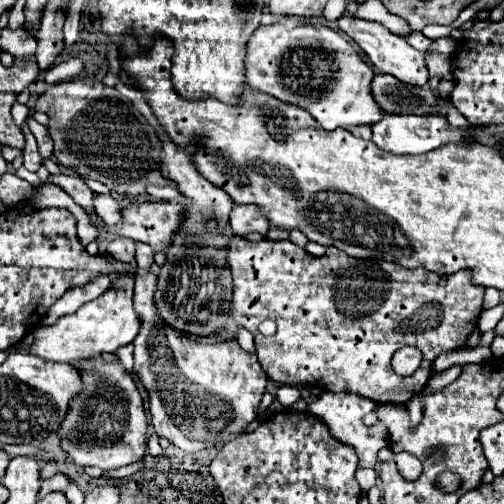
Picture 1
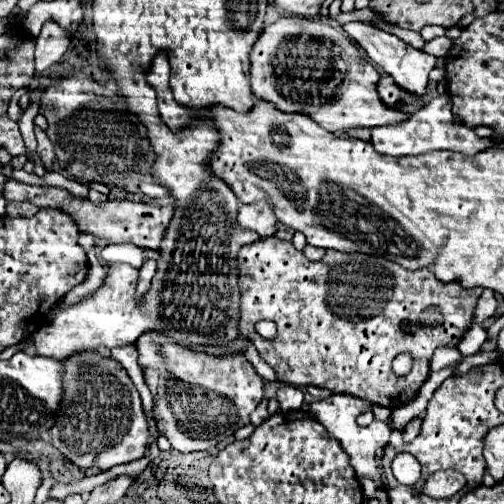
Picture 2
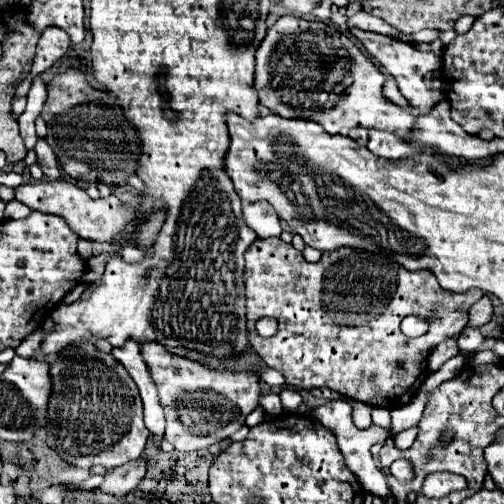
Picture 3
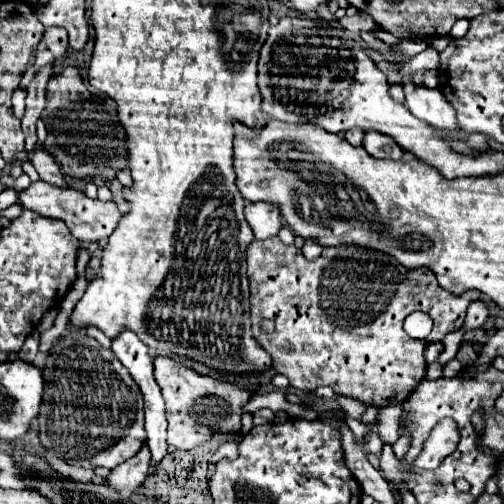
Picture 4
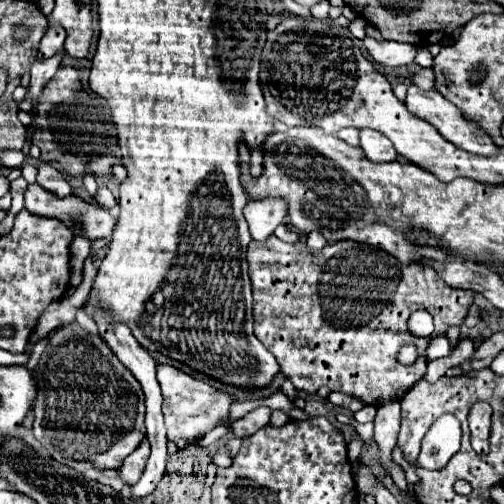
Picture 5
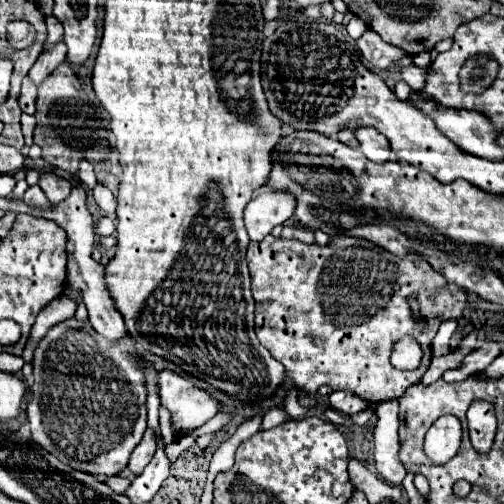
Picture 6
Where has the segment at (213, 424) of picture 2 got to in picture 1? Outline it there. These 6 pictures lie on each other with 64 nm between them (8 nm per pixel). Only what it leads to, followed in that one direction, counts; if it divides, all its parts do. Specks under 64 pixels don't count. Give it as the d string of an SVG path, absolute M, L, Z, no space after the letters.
M136 270L134 282L134 310L138 312L142 322L140 332L134 338L134 370L142 386L148 390L152 426L156 434L168 438L174 446L178 446L184 452L198 452L214 444L222 444L238 432L244 432L246 426L256 418L260 398L268 382L268 376L262 370L256 354L246 352L236 338L212 344L192 340L186 332L166 324L164 318L158 314L154 302L156 278L146 278L142 270Z

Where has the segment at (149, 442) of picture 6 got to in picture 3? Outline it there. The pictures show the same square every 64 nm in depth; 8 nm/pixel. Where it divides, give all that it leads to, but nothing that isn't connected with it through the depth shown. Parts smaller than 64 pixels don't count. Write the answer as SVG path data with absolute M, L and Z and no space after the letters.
M140 456L140 460L134 460L120 468L108 470L98 492L112 494L116 498L124 498L128 492L132 492L138 486L144 472L146 472L146 456Z

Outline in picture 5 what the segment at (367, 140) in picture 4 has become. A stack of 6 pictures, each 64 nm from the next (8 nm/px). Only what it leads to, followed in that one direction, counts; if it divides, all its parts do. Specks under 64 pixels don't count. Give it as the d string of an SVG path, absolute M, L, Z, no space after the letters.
M360 130L360 148L372 162L392 162L398 158L394 144L376 130Z

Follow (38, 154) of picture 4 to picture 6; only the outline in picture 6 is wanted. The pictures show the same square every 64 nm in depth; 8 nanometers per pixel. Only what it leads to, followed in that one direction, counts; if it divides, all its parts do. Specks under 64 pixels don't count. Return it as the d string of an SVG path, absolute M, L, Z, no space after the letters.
M54 172L40 174L38 186L44 190L44 194L48 196L48 200L52 204L60 204L62 200L66 200L70 196L70 190L72 190L72 184L66 178L56 176Z

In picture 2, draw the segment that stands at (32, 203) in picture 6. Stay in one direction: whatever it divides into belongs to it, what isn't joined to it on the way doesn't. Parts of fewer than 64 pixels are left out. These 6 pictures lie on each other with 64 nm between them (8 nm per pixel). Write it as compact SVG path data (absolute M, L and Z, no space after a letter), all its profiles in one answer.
M6 180L2 190L6 202L32 202L38 208L60 208L72 216L72 220L78 224L82 232L108 238L112 242L132 242L140 248L160 248L160 240L166 234L166 228L172 222L174 216L174 204L166 206L152 206L152 204L136 204L130 200L108 200L104 206L94 206L90 200L78 200L72 198L66 190L60 188L48 188L48 186L30 186L18 180Z

